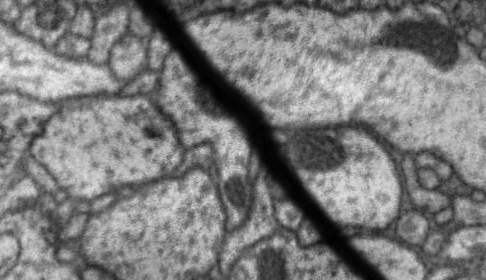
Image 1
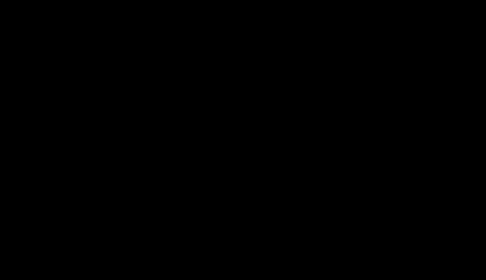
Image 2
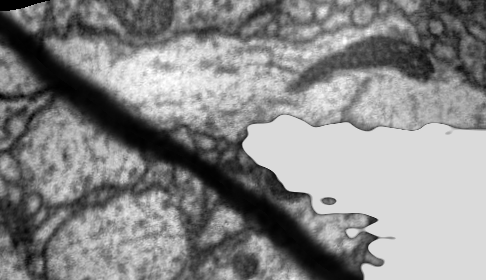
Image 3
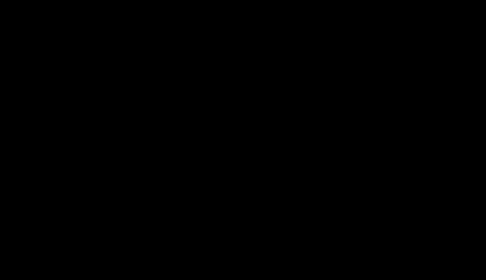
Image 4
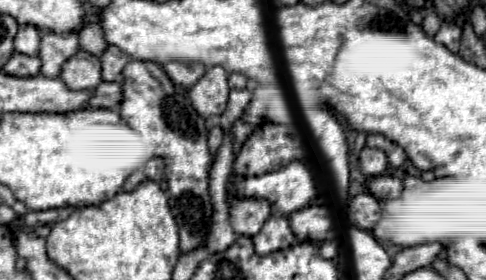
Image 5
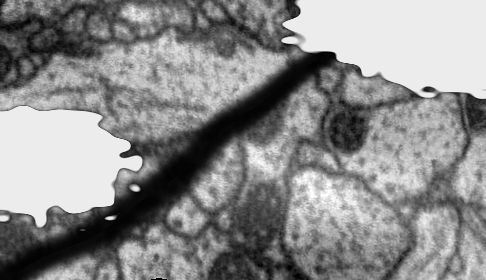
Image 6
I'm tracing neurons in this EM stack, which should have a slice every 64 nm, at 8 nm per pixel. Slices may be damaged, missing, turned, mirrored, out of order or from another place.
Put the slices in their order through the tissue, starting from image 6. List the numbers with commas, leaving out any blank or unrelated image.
6, 5, 1, 3

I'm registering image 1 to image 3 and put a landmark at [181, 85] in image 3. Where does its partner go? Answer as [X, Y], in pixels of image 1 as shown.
[216, 55]

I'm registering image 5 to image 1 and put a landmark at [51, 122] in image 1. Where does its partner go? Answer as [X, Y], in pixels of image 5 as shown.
[5, 133]

